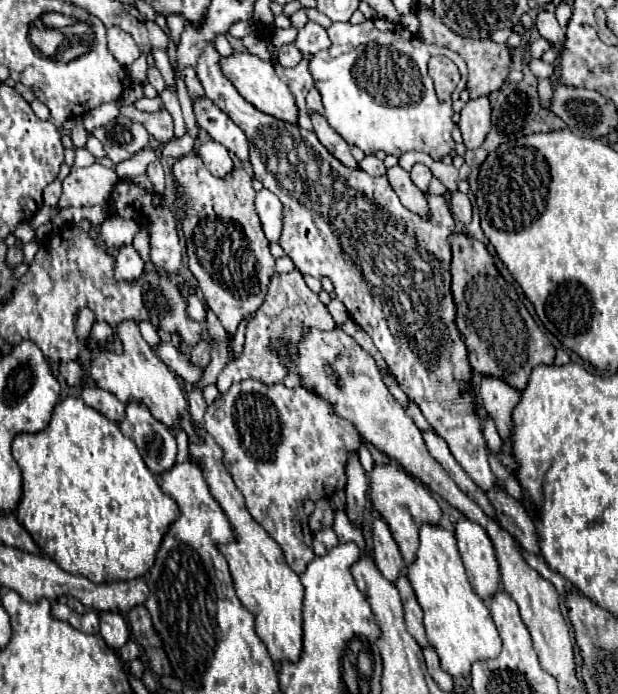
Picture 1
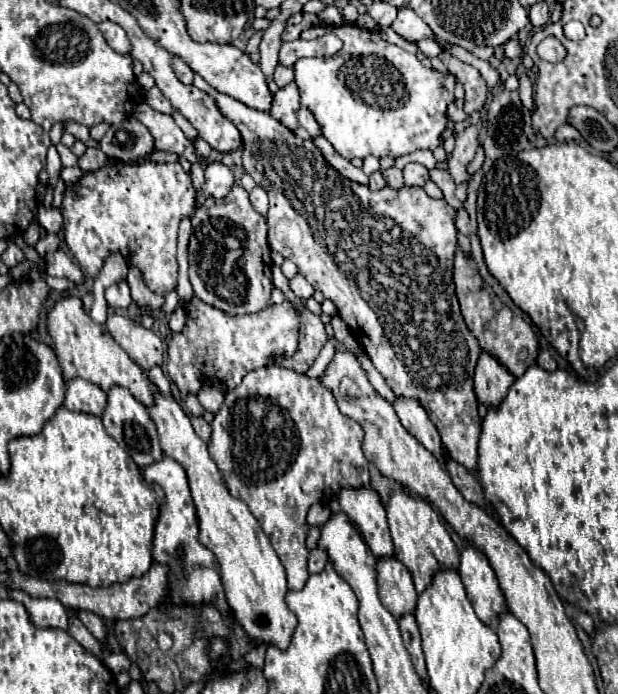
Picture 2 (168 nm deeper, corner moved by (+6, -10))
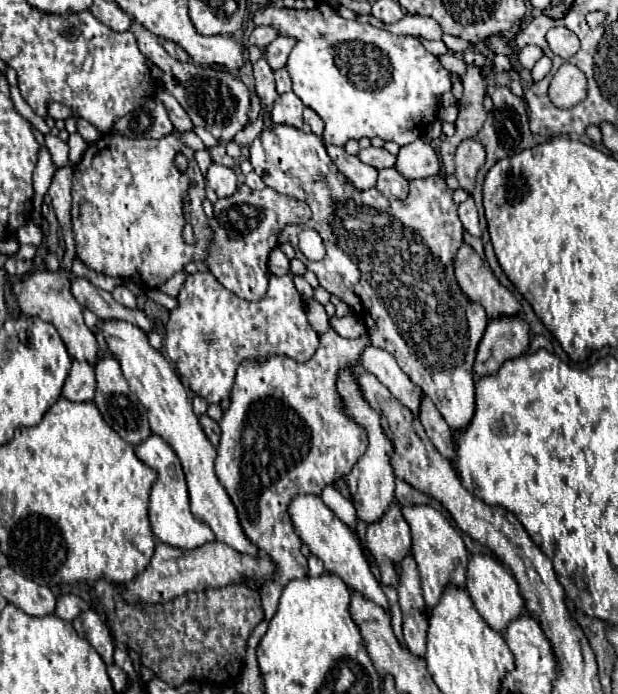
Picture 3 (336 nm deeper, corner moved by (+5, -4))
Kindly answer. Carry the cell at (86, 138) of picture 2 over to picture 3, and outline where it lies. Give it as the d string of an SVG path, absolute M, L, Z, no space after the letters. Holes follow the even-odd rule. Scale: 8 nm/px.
M47 102L47 112L49 112L49 116L51 118L55 118L55 120L65 120L67 116L73 116L73 112L71 110L67 110L67 106L63 106L63 104L59 104L59 102Z

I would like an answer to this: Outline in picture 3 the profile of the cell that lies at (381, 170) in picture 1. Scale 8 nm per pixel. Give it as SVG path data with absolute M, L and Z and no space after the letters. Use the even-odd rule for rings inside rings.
M395 168L379 170L377 190L389 200L403 200L407 196L407 180Z

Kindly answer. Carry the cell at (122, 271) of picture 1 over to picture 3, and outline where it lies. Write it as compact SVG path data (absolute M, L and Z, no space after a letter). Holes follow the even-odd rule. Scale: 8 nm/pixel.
M117 286L111 294L113 294L113 298L115 298L119 304L123 304L125 308L137 308L137 298L135 298L135 294L133 294L131 290L127 290L125 286Z

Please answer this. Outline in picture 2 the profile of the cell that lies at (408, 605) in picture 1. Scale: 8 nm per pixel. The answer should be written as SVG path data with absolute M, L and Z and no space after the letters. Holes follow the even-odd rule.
M396 558L378 560L376 570L378 570L380 596L384 600L384 606L390 610L390 614L396 620L400 620L406 614L412 614L416 610L418 594L402 562L398 562Z

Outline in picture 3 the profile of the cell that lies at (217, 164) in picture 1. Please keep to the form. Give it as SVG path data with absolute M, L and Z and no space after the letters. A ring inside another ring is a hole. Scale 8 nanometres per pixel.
M211 164L207 170L207 184L215 190L219 198L229 198L237 190L237 176L231 168L221 164Z

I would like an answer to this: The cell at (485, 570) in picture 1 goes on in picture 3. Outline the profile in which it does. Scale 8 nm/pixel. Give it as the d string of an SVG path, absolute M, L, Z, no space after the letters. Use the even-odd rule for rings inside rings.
M485 554L471 556L469 570L467 570L467 592L477 612L481 614L481 618L497 632L505 632L507 626L525 612L525 600L519 594L519 586L513 574L499 560L491 556L485 556Z

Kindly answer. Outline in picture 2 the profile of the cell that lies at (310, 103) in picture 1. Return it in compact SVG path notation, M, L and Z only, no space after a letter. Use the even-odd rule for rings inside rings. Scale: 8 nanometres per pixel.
M300 108L300 112L298 112L298 122L300 122L300 126L302 128L306 128L308 132L310 132L310 136L314 138L314 136L318 136L320 134L320 126L318 126L318 122L316 122L316 118L314 118L314 114L308 110L308 108Z

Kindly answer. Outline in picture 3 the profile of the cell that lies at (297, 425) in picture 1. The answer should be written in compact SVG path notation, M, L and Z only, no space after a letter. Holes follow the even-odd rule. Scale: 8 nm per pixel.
M329 330L327 334L321 334L317 352L305 364L297 364L287 356L271 356L267 358L267 362L243 362L237 368L231 392L231 408L223 414L223 420L219 422L221 442L217 448L215 472L237 508L245 536L257 548L267 550L267 554L271 554L275 562L279 562L279 574L275 574L275 584L267 584L259 590L267 620L275 614L281 590L287 586L287 582L307 576L307 558L301 554L301 540L295 534L295 528L287 514L289 502L299 494L319 496L325 486L333 484L337 478L347 476L367 448L367 434L363 434L363 428L355 426L355 422L351 422L339 410L339 394L335 390L337 372L347 364L357 366L359 354L363 352L363 346L367 346L367 342L367 334L361 334L357 340L347 340Z

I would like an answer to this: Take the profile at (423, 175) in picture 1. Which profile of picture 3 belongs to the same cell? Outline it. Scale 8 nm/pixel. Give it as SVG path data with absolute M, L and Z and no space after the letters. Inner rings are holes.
M417 138L415 142L401 146L395 162L395 170L401 172L407 180L413 178L429 178L439 174L441 162L437 152L431 144L427 144L423 138Z

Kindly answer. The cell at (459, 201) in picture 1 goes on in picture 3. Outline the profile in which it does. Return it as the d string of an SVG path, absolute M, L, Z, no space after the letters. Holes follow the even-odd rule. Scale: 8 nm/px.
M469 196L461 206L459 206L459 218L465 226L465 230L473 236L481 236L481 228L479 228L479 214L477 214L477 206L473 202L473 198Z

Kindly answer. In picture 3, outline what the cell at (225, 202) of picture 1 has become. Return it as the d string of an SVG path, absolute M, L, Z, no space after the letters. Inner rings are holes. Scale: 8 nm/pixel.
M243 184L231 198L221 198L215 204L215 216L211 218L215 238L205 264L209 272L213 272L215 278L233 294L245 300L259 300L267 292L267 260L269 252L279 244L279 232L287 224L303 224L309 218L311 210L307 202L285 196L269 186L263 190L251 190Z

